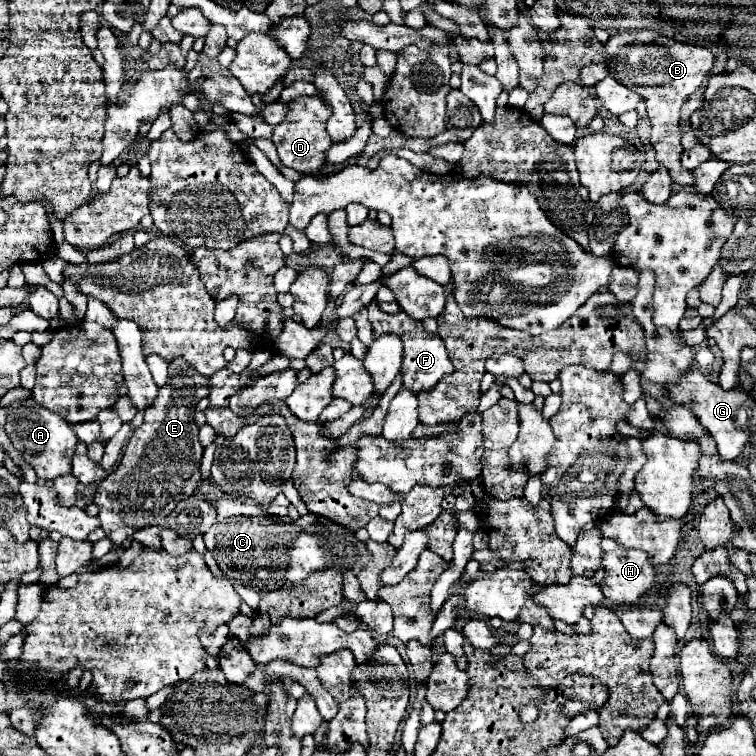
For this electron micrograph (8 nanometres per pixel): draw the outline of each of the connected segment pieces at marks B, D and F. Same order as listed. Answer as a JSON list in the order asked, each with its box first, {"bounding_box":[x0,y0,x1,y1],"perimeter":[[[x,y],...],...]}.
[{"bounding_box":[605,34,715,184],"perimeter":[[[613,34],[605,44],[607,58],[605,64],[609,74],[617,78],[617,82],[625,84],[633,92],[641,94],[647,104],[647,114],[651,120],[651,144],[657,152],[657,162],[661,162],[677,184],[693,184],[693,170],[681,166],[681,106],[687,102],[691,94],[695,94],[701,86],[707,84],[715,54],[711,48],[697,48],[695,44],[677,42],[673,38],[665,38],[665,42],[633,42],[631,34]]]},{"bounding_box":[273,96,333,174],"perimeter":[[[299,96],[289,102],[287,118],[273,128],[273,144],[281,162],[303,174],[319,174],[319,168],[325,164],[325,152],[333,144],[325,132],[325,122],[329,118],[329,106],[323,104],[319,96]]]},{"bounding_box":[367,300,453,392],"perimeter":[[[371,300],[367,304],[369,310],[369,322],[375,328],[375,334],[383,334],[383,332],[395,332],[403,338],[405,344],[405,352],[403,352],[403,384],[407,388],[411,388],[413,392],[421,392],[421,390],[429,390],[433,386],[433,382],[439,382],[443,374],[453,372],[453,364],[447,356],[445,344],[439,336],[433,336],[429,332],[423,330],[423,324],[409,318],[409,316],[391,316],[387,312],[381,312],[377,308],[377,300]]]}]

